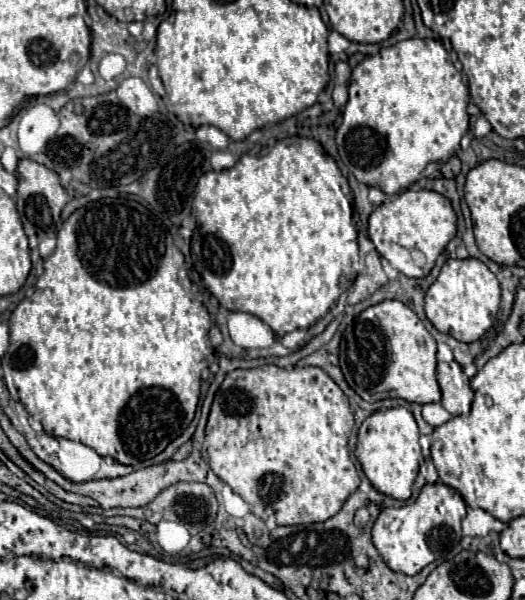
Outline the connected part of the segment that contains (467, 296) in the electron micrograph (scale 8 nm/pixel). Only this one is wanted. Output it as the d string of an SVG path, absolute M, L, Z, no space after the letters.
M474 258L446 260L440 276L426 292L426 316L438 332L446 332L460 342L476 342L494 324L500 308L500 284L484 262Z

